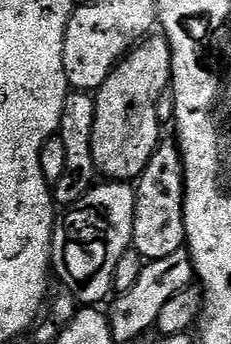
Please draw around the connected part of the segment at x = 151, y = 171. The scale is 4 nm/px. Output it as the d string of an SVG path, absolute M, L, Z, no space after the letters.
M161 141L156 147L146 168L135 183L136 203L134 204L134 232L132 246L145 260L162 260L162 256L170 256L174 252L185 249L184 241L184 161L180 155L180 147L175 141Z

